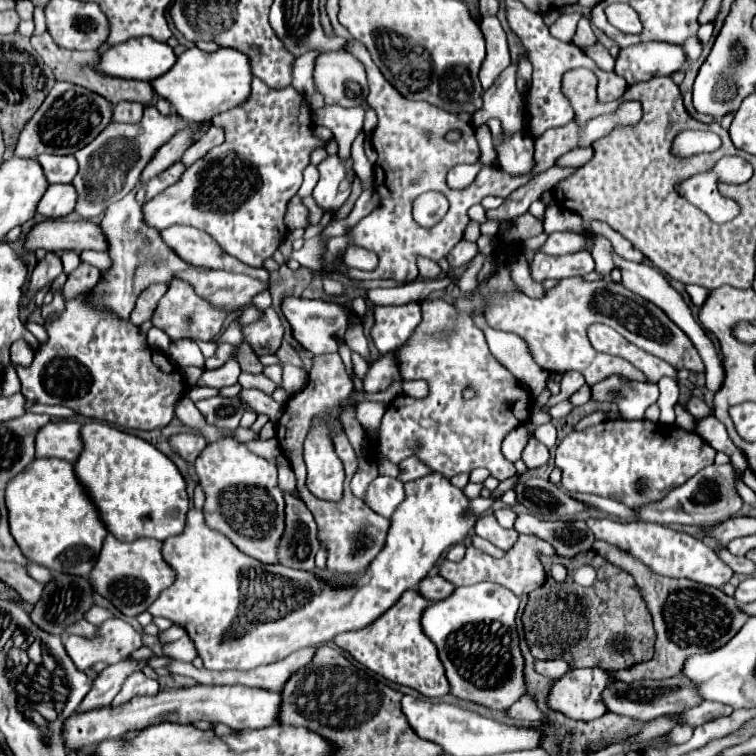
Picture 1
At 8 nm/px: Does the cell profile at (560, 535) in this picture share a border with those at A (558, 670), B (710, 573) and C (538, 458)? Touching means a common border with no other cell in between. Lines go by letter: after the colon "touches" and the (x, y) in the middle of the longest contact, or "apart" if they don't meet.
A: apart
B: touches (590, 529)
C: apart

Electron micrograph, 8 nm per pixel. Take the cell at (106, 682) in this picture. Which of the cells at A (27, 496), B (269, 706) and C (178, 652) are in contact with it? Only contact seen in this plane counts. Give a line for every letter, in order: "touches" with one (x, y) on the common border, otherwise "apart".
A: apart
B: touches (94, 708)
C: apart

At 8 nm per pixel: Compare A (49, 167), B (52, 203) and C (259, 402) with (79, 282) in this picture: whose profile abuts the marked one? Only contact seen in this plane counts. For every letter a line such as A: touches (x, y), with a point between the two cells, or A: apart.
A: apart
B: apart
C: apart

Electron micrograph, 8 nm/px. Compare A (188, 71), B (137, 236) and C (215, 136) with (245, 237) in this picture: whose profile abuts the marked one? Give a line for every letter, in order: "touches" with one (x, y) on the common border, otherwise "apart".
A: touches (238, 104)
B: touches (144, 220)
C: touches (214, 146)

